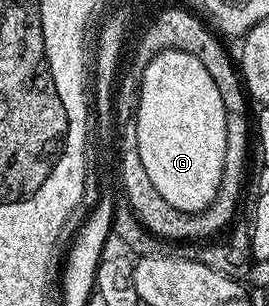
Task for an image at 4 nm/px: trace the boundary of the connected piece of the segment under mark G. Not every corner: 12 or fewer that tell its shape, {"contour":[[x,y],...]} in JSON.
{"contour":[[194,54],[141,73],[135,145],[157,195],[207,209],[229,114]]}

